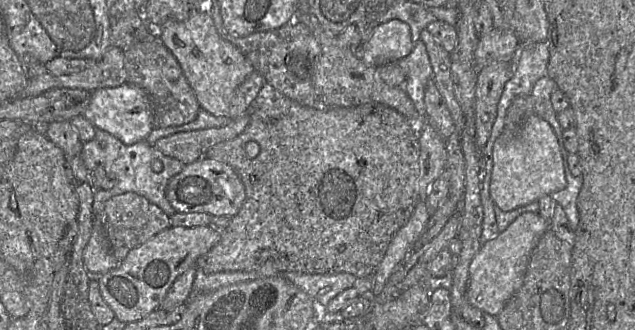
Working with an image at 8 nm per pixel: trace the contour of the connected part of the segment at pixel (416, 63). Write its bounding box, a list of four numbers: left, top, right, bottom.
[396,41,432,117]

